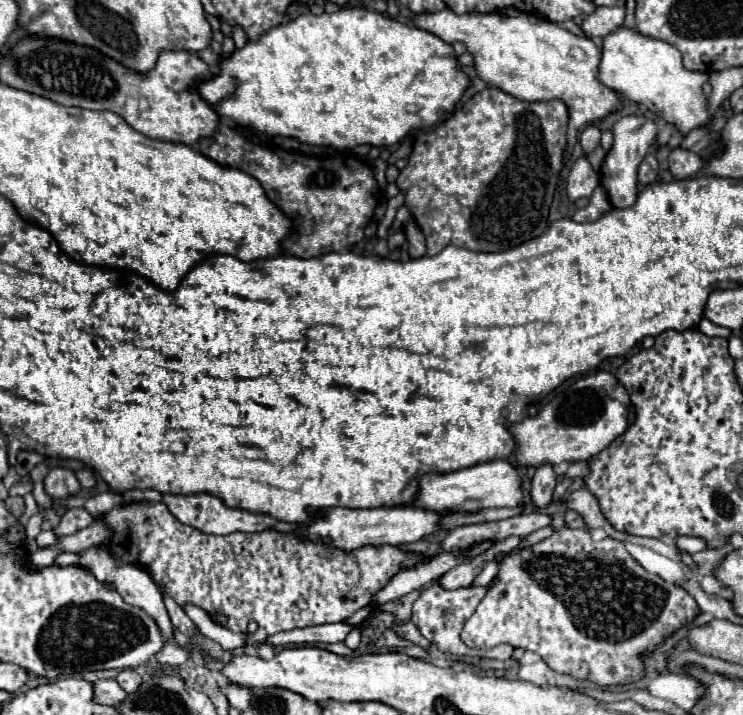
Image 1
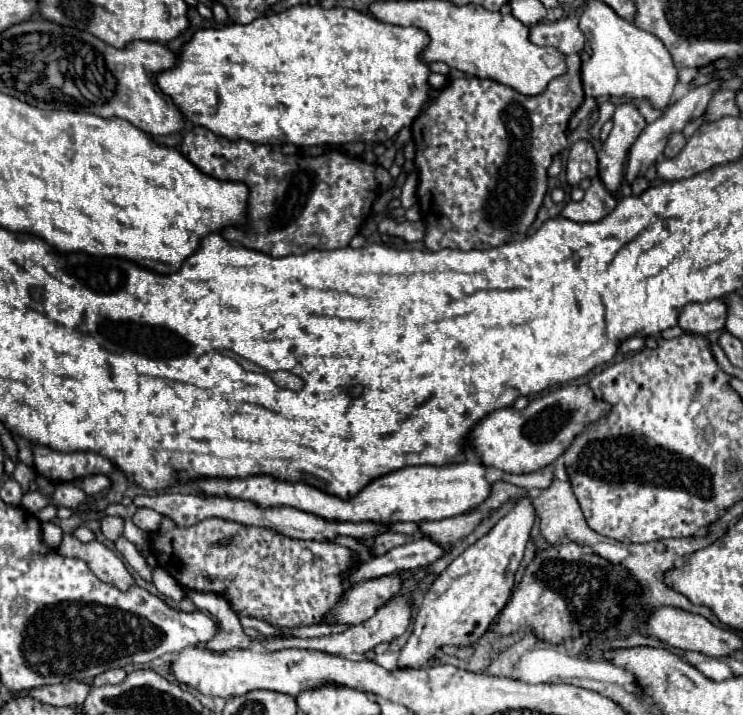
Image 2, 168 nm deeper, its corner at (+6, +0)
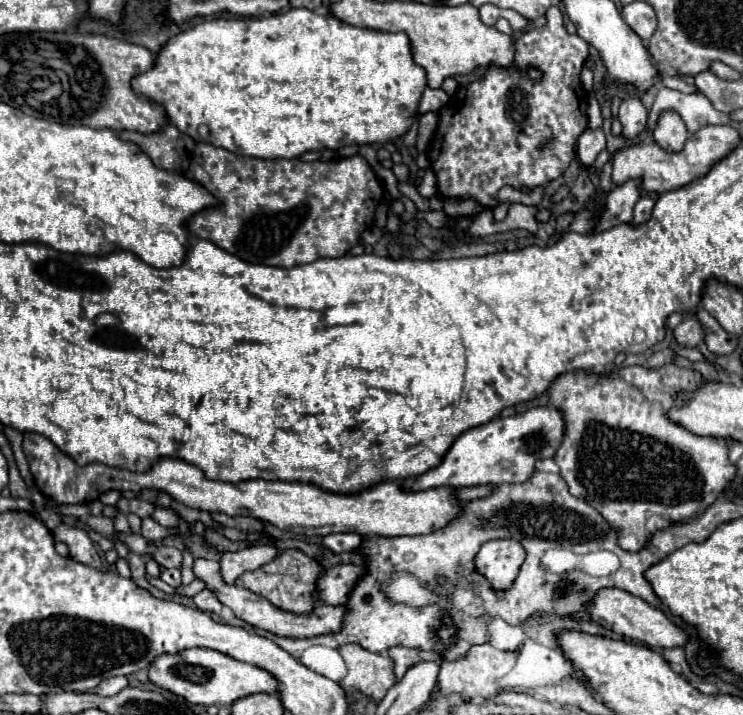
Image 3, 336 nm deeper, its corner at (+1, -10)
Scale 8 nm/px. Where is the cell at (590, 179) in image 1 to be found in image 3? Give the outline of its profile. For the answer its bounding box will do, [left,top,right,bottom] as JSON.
[577,129,605,167]

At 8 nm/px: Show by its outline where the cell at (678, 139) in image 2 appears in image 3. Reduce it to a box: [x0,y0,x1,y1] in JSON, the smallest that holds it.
[653,111,687,151]

